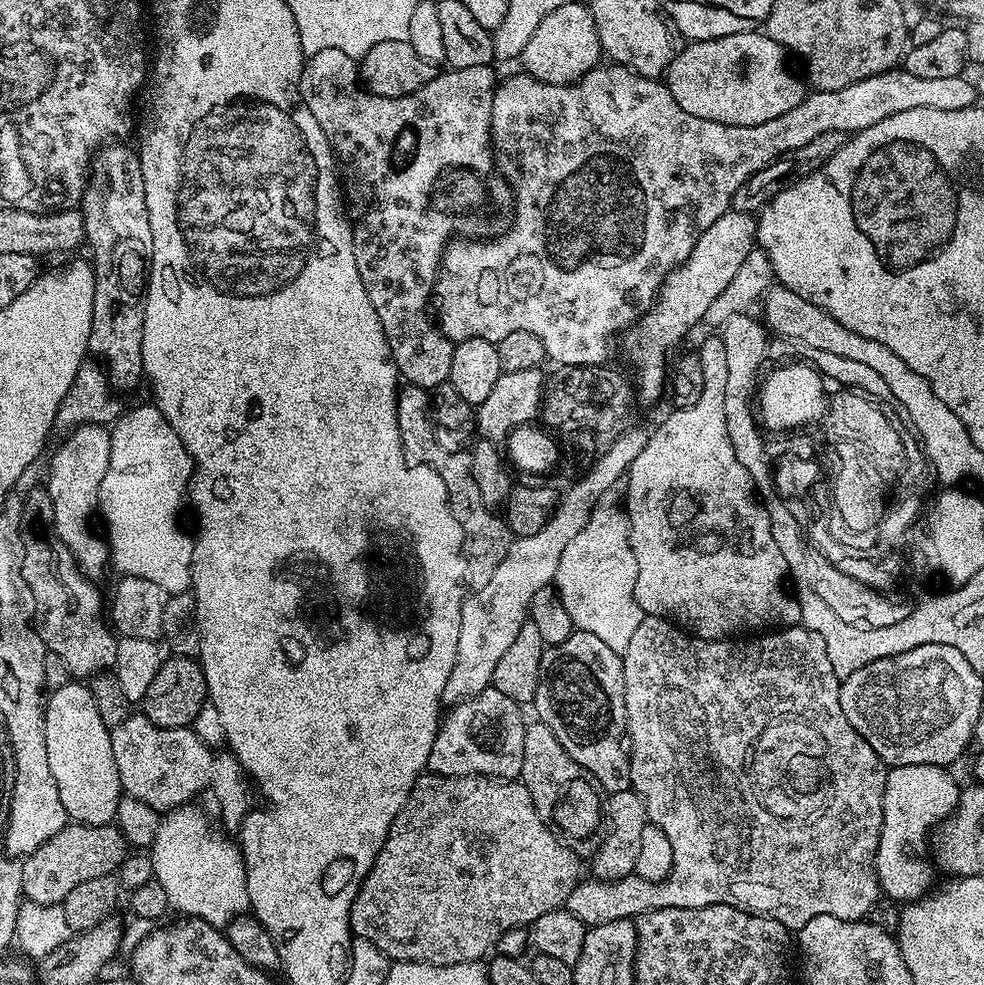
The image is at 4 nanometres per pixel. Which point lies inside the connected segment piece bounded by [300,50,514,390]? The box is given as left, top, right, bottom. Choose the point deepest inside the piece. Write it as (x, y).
(417, 171)

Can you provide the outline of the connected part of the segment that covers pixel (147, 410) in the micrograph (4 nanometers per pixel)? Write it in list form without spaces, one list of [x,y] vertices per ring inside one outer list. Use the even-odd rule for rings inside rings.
[[[147,402],[141,408],[132,408],[123,413],[120,419],[115,421],[114,435],[110,442],[110,466],[106,478],[102,478],[102,490],[100,491],[100,507],[99,515],[104,516],[104,524],[108,527],[106,531],[106,543],[110,553],[110,564],[114,569],[117,568],[117,573],[125,576],[133,576],[134,578],[146,578],[150,582],[162,586],[162,590],[166,590],[169,594],[174,592],[186,592],[192,587],[192,546],[194,543],[193,537],[188,536],[180,529],[180,503],[185,503],[186,493],[190,487],[192,473],[194,471],[194,461],[192,455],[182,446],[182,442],[178,438],[178,434],[174,434],[174,430],[170,426],[170,422],[166,422],[166,418],[160,413],[155,403]]]

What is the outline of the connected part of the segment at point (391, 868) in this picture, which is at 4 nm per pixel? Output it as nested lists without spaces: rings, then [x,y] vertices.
[[[425,774],[418,778],[418,782],[414,782],[414,790],[410,790],[410,798],[406,798],[406,806],[402,806],[402,810],[398,810],[398,818],[394,818],[394,822],[390,826],[390,830],[386,834],[386,840],[382,842],[382,848],[378,850],[378,856],[374,858],[374,866],[370,870],[370,874],[366,874],[366,878],[362,882],[362,886],[358,890],[358,894],[352,903],[350,910],[350,926],[352,927],[352,935],[356,938],[364,938],[369,940],[382,952],[382,954],[392,962],[409,960],[410,962],[422,962],[423,964],[437,964],[438,966],[446,966],[447,964],[475,964],[483,961],[484,955],[488,951],[495,949],[499,945],[502,934],[506,934],[506,930],[514,928],[522,928],[531,926],[538,918],[542,918],[542,914],[550,914],[550,910],[555,908],[563,908],[567,905],[568,895],[574,890],[574,886],[579,884],[582,879],[580,873],[580,860],[576,857],[575,847],[569,846],[565,841],[561,840],[551,828],[548,828],[542,818],[538,818],[538,810],[534,810],[534,798],[530,798],[530,790],[526,790],[523,782],[516,780],[502,780],[490,776],[438,776],[435,774]]]

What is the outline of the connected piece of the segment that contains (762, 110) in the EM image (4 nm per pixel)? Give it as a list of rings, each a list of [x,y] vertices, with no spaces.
[[[763,31],[739,32],[726,34],[713,40],[694,40],[683,45],[685,48],[675,53],[666,73],[666,83],[674,102],[686,110],[686,114],[694,114],[694,118],[706,118],[710,122],[722,122],[730,126],[758,126],[762,122],[770,122],[770,118],[779,118],[794,110],[804,101],[805,85],[788,69],[784,61],[785,49],[780,47]]]

